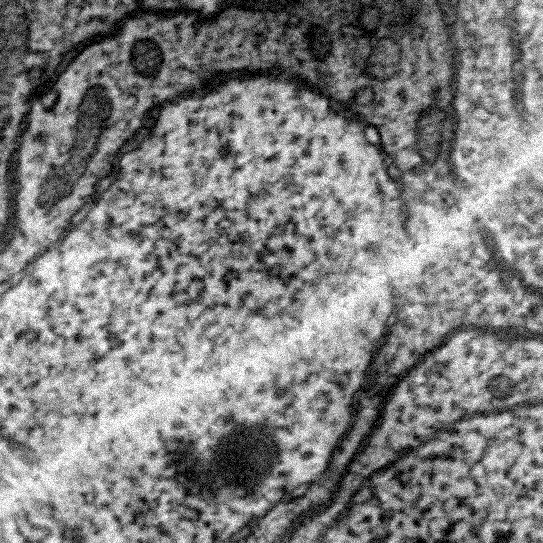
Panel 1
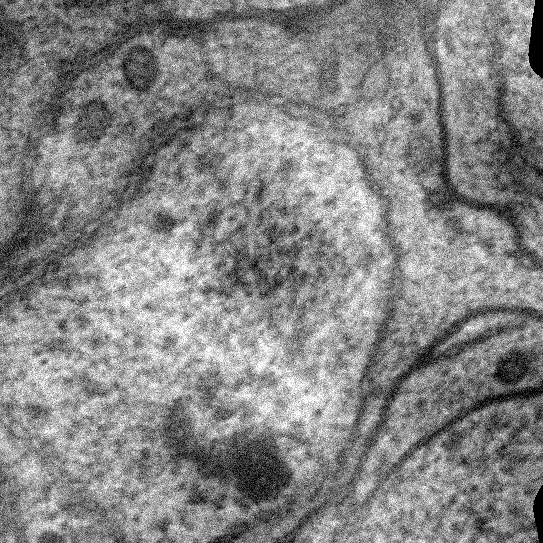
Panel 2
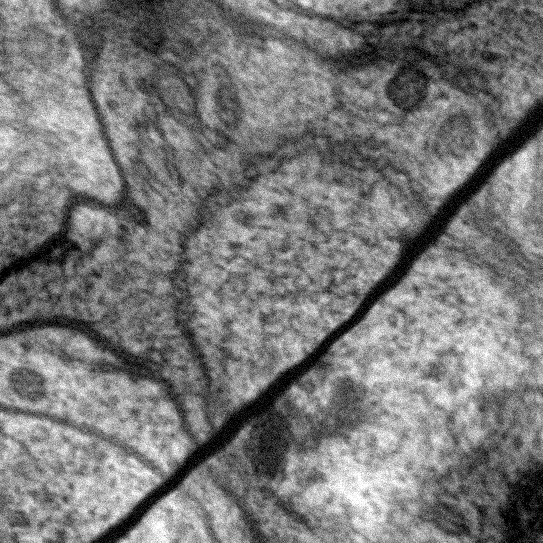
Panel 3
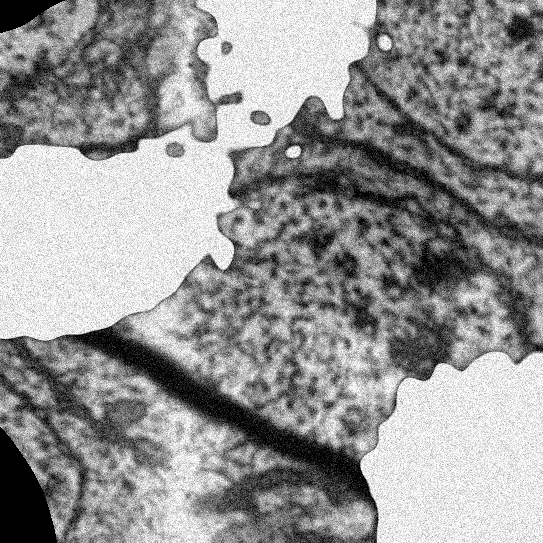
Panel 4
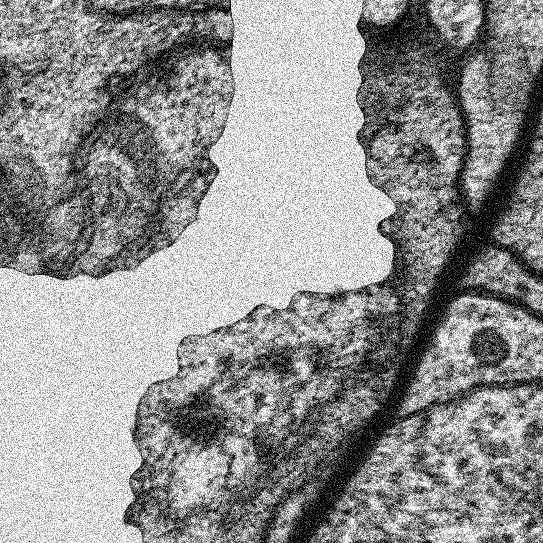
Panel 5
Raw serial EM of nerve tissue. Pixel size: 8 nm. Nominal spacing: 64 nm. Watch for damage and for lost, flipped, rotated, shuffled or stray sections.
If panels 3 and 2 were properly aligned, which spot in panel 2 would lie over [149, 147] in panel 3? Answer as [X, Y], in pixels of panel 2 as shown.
[406, 131]

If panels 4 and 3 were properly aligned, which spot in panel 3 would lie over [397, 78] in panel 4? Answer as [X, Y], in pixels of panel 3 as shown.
[124, 474]

